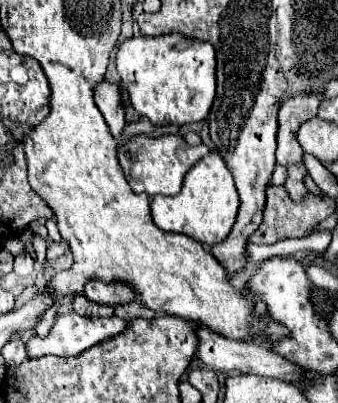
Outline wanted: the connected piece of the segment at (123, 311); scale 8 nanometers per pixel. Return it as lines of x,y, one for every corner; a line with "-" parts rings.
135,300
135,302
129,302
129,304
117,306
115,308
115,316
123,318
125,322
131,322
135,318
147,318
147,320
151,320
151,318
155,318
155,312
151,308
147,308
147,306
143,306
141,300

